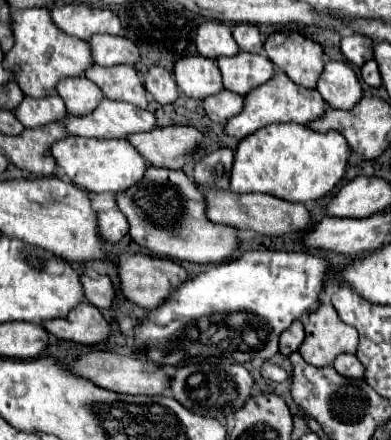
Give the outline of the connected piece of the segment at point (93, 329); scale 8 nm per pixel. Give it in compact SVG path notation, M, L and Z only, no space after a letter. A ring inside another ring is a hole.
M86 301L74 307L74 311L66 315L66 319L54 319L54 323L42 323L42 327L60 339L76 341L82 345L102 343L106 341L110 331L110 325L102 317L102 313Z

